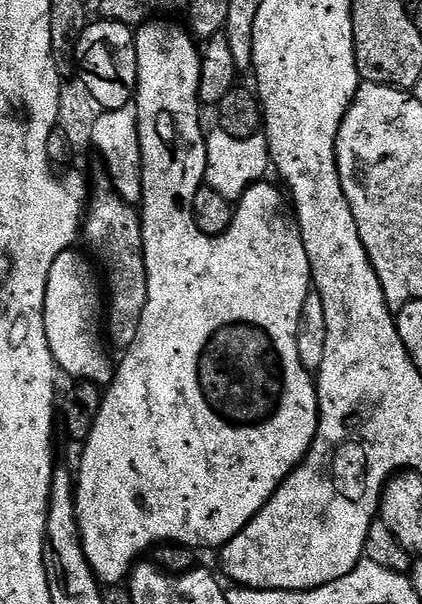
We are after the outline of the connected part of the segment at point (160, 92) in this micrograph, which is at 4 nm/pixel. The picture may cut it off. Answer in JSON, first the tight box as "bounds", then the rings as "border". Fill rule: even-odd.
{"bounds":[74,19,320,587],"border":[[[149,19],[145,21],[139,29],[135,30],[136,54],[138,55],[138,83],[136,84],[134,104],[136,106],[136,126],[138,127],[138,135],[140,136],[138,176],[140,179],[140,189],[142,190],[142,194],[144,193],[144,209],[142,205],[142,208],[139,210],[139,215],[140,226],[142,227],[142,239],[144,240],[144,258],[146,259],[148,302],[146,303],[146,311],[142,311],[142,323],[138,327],[138,339],[134,339],[132,346],[123,350],[121,357],[124,358],[118,361],[110,384],[103,390],[104,398],[102,399],[102,407],[98,411],[98,423],[94,423],[94,431],[90,431],[87,441],[83,442],[82,449],[84,449],[84,454],[80,457],[80,477],[78,473],[78,480],[74,485],[76,491],[76,522],[80,528],[80,541],[84,545],[84,554],[90,563],[92,574],[95,575],[96,580],[104,587],[116,585],[120,580],[121,584],[121,582],[131,574],[137,562],[141,560],[140,553],[146,552],[147,549],[152,551],[159,546],[163,546],[165,543],[171,543],[173,545],[183,545],[195,551],[201,551],[201,549],[213,549],[213,551],[216,551],[223,547],[227,541],[234,539],[234,535],[238,535],[238,531],[242,531],[242,527],[246,527],[246,523],[250,523],[250,519],[254,519],[258,515],[258,511],[262,511],[262,507],[275,495],[278,486],[304,461],[304,456],[308,454],[310,447],[314,443],[316,432],[318,431],[318,423],[320,422],[320,400],[316,394],[316,382],[313,374],[302,363],[302,359],[298,357],[298,327],[300,326],[300,316],[302,315],[302,303],[306,303],[306,295],[313,288],[312,268],[310,267],[310,259],[306,255],[306,247],[300,234],[300,226],[296,224],[296,218],[286,204],[285,194],[283,192],[280,194],[274,186],[268,185],[269,182],[267,180],[257,181],[256,184],[251,185],[250,188],[240,196],[240,200],[232,214],[232,225],[225,233],[217,233],[215,235],[203,233],[196,222],[194,199],[206,181],[208,171],[208,143],[206,140],[206,129],[200,126],[202,104],[199,91],[200,76],[202,75],[202,49],[201,46],[196,46],[196,44],[198,44],[197,38],[193,36],[185,26],[184,29],[180,25],[175,25],[172,21],[155,21],[155,19]]]}

